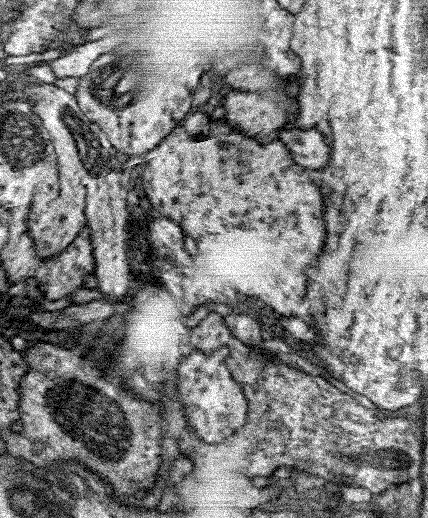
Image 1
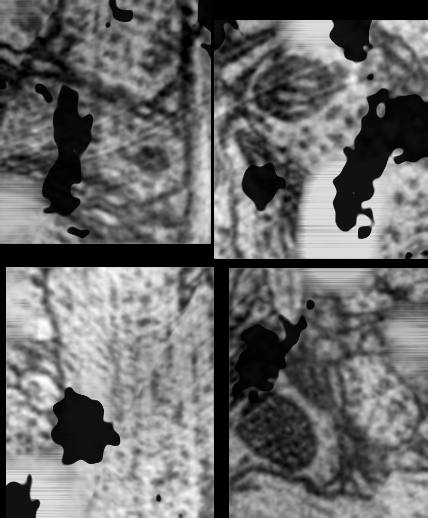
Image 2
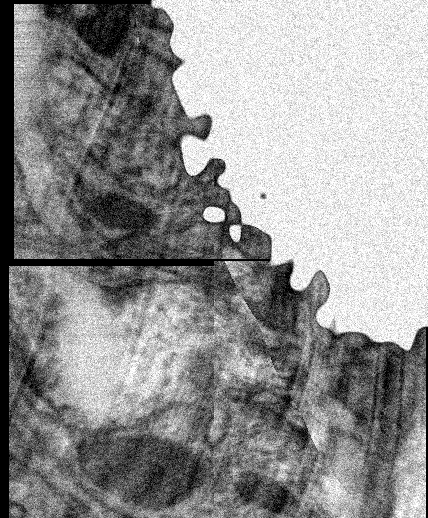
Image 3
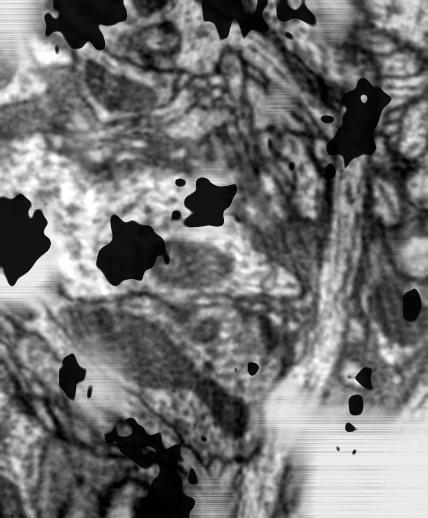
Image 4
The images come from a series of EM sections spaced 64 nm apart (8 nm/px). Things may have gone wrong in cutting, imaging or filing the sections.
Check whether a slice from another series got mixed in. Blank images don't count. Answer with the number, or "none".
none

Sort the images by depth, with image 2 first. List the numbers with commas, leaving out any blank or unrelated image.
2, 1, 3, 4

